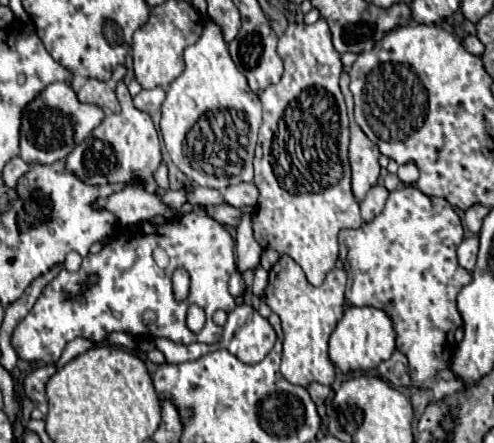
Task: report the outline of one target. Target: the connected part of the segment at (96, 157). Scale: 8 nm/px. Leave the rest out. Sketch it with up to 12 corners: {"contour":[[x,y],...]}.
{"contour":[[134,108],[122,110],[66,158],[90,186],[138,184],[162,162],[150,116]]}

